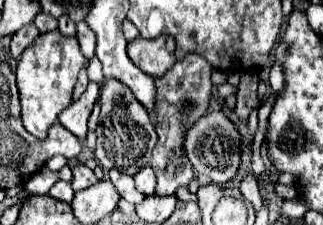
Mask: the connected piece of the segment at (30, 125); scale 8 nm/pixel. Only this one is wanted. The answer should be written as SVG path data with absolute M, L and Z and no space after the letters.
M58 29L40 33L36 41L22 53L16 77L22 105L22 123L28 133L44 139L46 131L58 119L60 111L64 111L72 103L72 89L78 79L80 69L86 65L86 57L80 53L80 43L76 37L64 37Z

